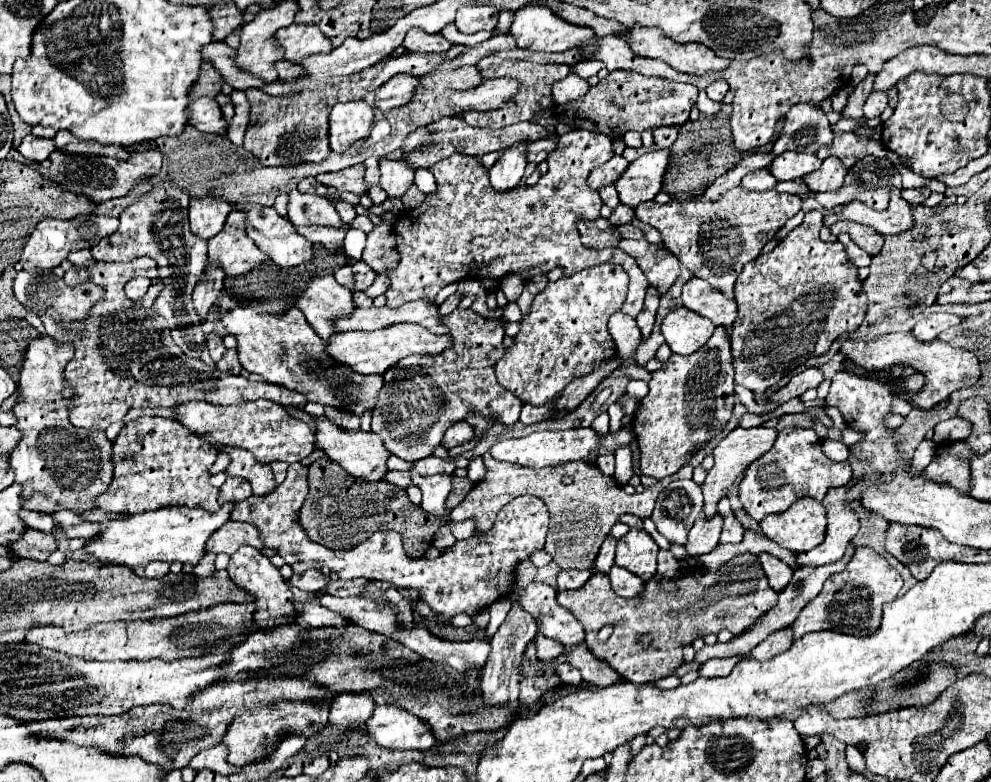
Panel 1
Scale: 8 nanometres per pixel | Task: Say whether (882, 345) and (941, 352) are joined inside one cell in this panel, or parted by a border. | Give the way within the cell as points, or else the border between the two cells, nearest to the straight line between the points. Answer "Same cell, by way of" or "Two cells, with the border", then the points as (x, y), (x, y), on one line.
Same cell, by way of (910, 354)

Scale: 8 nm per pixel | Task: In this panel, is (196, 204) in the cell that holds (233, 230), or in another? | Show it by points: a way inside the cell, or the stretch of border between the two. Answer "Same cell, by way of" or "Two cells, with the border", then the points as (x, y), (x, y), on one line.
Two cells, with the border (207, 241), (223, 229), (229, 212), (235, 208)

